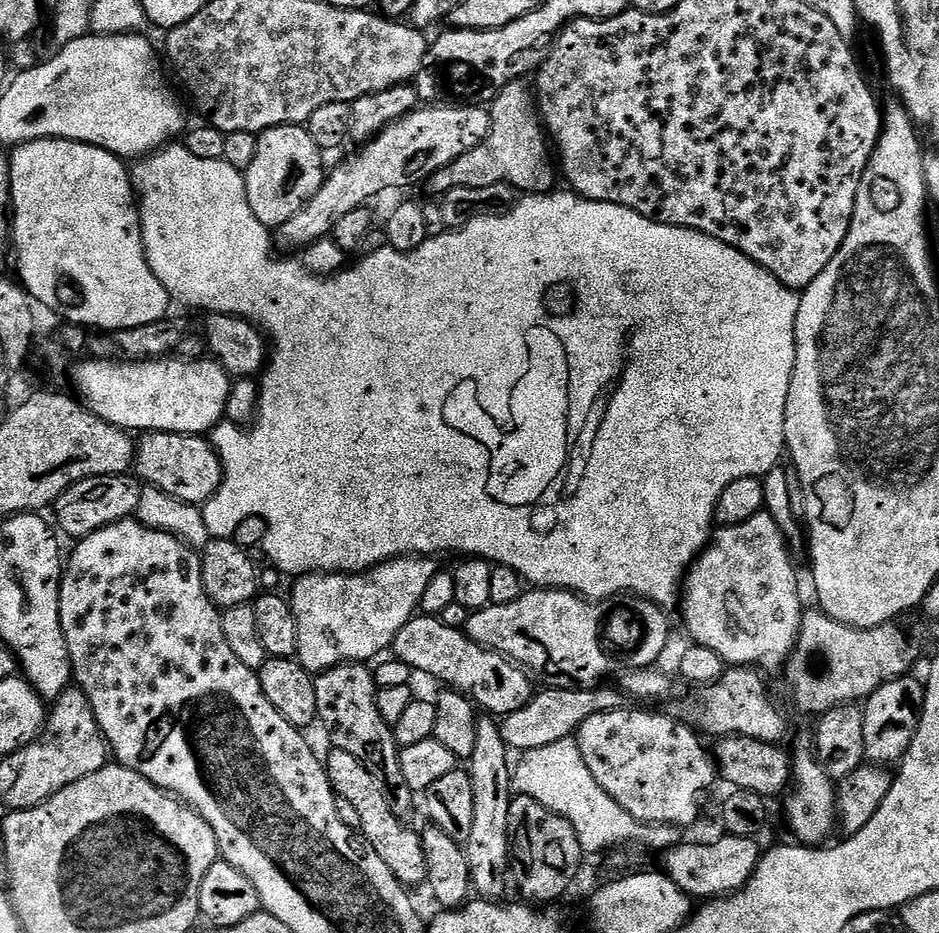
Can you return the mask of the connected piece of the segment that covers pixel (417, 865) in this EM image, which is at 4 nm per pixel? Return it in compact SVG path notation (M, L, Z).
M332 748L329 753L328 760L326 756L323 765L328 772L330 786L336 791L339 799L350 802L350 806L354 806L360 823L359 835L371 846L374 854L378 854L378 858L382 858L382 862L390 866L390 874L394 874L394 878L398 878L400 884L423 885L428 879L428 871L426 850L422 850L420 832L417 829L407 828L404 825L405 821L394 814L386 798L384 784L378 782L378 778L374 778L374 774L370 774L370 770L366 770L366 766L362 766L362 762L354 758L354 754L337 748Z

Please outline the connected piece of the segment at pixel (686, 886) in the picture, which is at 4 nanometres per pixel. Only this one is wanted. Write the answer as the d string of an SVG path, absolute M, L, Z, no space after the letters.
M721 835L721 840L709 844L681 842L663 853L662 872L673 880L687 896L693 898L719 898L739 892L750 882L762 855L762 848L751 836Z

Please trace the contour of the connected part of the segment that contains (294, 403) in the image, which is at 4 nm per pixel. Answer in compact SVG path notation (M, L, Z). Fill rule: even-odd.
M187 148L187 149L186 149L186 151L185 151L185 152L184 152L184 200L168 200L168 196L164 196L164 204L156 204L156 208L152 208L152 200L148 200L148 208L146 208L146 207L144 207L144 206L143 206L143 205L139 205L139 208L138 208L138 211L139 211L139 213L140 213L140 229L141 229L141 230L142 230L142 234L143 234L143 235L144 235L144 253L145 253L145 254L146 254L146 258L147 258L147 259L148 259L148 265L149 265L149 266L150 266L150 270L151 270L151 271L152 271L152 273L153 273L153 274L154 274L154 275L156 275L156 277L157 277L157 278L158 278L158 282L162 282L162 286L163 286L163 287L164 287L164 288L165 288L165 289L166 289L166 291L168 291L168 295L169 295L169 297L171 297L171 299L172 299L172 300L173 300L173 301L175 301L175 303L176 303L176 300L177 300L177 302L178 302L178 303L180 303L180 304L185 304L185 306L186 306L186 307L188 307L188 308L201 308L201 310L202 310L202 311L204 311L204 312L208 312L208 313L207 313L207 314L219 314L219 315L221 315L221 316L242 316L242 317L244 317L244 319L245 319L245 320L250 320L250 321L253 321L253 322L255 322L255 323L256 323L256 324L257 324L257 325L259 325L259 327L260 327L260 328L261 328L261 329L263 329L263 331L264 331L264 332L265 332L265 333L266 333L266 336L267 336L267 339L268 339L268 340L269 340L269 341L270 341L270 344L271 344L271 348L270 348L270 359L269 359L269 361L268 361L268 363L267 363L267 365L266 365L266 367L265 367L265 369L264 369L264 371L263 371L263 373L262 373L262 379L261 379L261 380L260 380L260 381L259 381L259 409L258 409L258 411L257 411L257 414L256 414L256 416L255 416L255 421L254 421L254 423L253 423L253 424L252 424L252 425L251 425L251 426L248 426L248 427L240 427L240 426L239 426L239 425L237 425L237 424L233 424L233 423L229 423L229 422L221 422L221 423L219 423L219 424L217 424L217 425L216 425L216 427L215 427L215 429L214 429L214 431L213 431L213 432L212 432L212 433L211 433L211 436L210 436L210 440L211 440L211 443L212 443L212 444L213 444L213 445L214 445L214 447L215 447L215 449L216 449L216 453L217 453L217 454L218 454L218 455L220 455L220 465L221 465L221 466L223 466L223 468L224 468L224 477L223 477L223 478L222 478L222 482L221 482L221 483L220 483L220 489L219 489L219 490L217 490L217 492L216 492L216 493L214 493L214 495L213 495L213 496L211 496L211 498L210 498L210 499L209 499L209 500L208 500L208 501L206 501L206 502L205 502L205 503L204 503L204 504L203 504L203 505L202 505L202 510L201 510L201 509L200 509L200 508L199 508L199 507L198 507L198 506L197 506L197 505L192 505L192 504L188 504L188 503L183 503L183 502L182 502L182 501L181 501L181 500L175 500L175 499L173 499L173 497L172 497L172 496L170 496L170 495L167 495L167 494L165 494L165 493L164 493L164 492L162 492L162 491L160 491L160 490L158 490L158 489L157 489L157 488L156 488L156 487L154 487L154 486L152 486L152 485L145 485L145 486L144 486L144 487L143 487L143 489L142 489L142 492L141 492L141 502L139 502L139 506L138 506L138 507L137 507L137 509L136 509L136 513L135 513L135 515L136 515L136 518L137 518L137 520L138 520L138 521L140 521L140 523L142 523L142 524L144 524L144 525L146 525L146 526L147 526L147 527L148 527L148 528L152 528L152 529L158 529L158 530L159 530L159 531L160 531L160 532L168 532L168 533L170 533L170 534L172 534L172 535L174 535L174 536L179 536L179 537L180 537L180 540L181 540L181 541L183 541L183 542L184 542L184 543L185 543L185 544L187 544L187 546L188 546L188 547L189 547L189 548L191 548L191 549L193 549L193 550L203 550L203 549L204 549L204 548L205 548L205 547L206 547L206 546L207 546L207 545L208 545L208 544L209 544L209 542L210 542L210 540L211 540L211 539L212 539L212 538L215 538L215 539L217 539L217 540L227 540L227 539L229 539L229 538L232 538L232 537L235 537L235 536L236 536L236 535L237 535L237 534L236 534L236 533L235 533L235 532L236 532L236 531L238 531L238 530L239 530L239 528L240 528L240 524L244 524L244 523L246 523L246 522L247 522L247 520L248 520L248 519L250 519L250 518L251 518L251 516L257 516L257 518L258 518L258 519L260 519L260 520L264 520L264 524L265 524L265 526L266 526L266 527L268 527L268 529L266 529L266 530L265 530L265 532L264 532L264 552L265 552L265 554L266 554L266 555L268 555L268 560L269 560L269 562L270 562L270 563L272 563L272 564L273 564L273 566L274 566L274 567L276 567L276 568L277 568L277 570L278 570L278 571L280 571L280 572L285 572L285 574L286 574L286 575L288 575L288 576L289 576L289 578L295 578L295 577L298 577L298 576L307 576L307 575L308 575L308 573L309 573L309 572L350 572L350 573L354 573L354 572L367 572L367 571L368 571L368 569L369 569L369 568L372 568L372 567L373 567L373 566L374 566L374 565L376 565L376 564L384 564L384 563L385 563L385 562L387 562L387 560L396 560L396 559L398 559L398 557L399 557L399 556L414 556L414 555L418 555L418 556L427 556L427 557L429 557L429 558L436 558L436 557L439 557L439 555L438 555L438 554L439 554L439 552L461 552L461 553L460 553L460 554L459 554L459 555L460 555L460 556L461 556L461 557L464 557L464 558L479 558L479 559L481 559L481 560L487 560L487 561L489 561L489 562L491 562L491 563L492 563L492 564L493 564L493 565L498 565L498 564L501 564L501 565L502 565L502 566L510 566L510 570L518 570L518 574L519 574L519 575L520 575L520 576L521 576L521 577L522 577L522 578L523 578L523 580L525 580L525 581L526 581L526 582L527 582L527 583L528 583L528 584L529 584L529 585L532 585L532 586L535 586L535 587L536 587L536 588L563 588L563 589L565 589L565 590L567 590L567 591L570 591L570 592L574 592L574 593L576 593L576 595L577 595L577 596L579 596L579 597L581 597L581 598L587 598L587 599L588 599L588 600L589 600L589 601L592 601L592 602L595 602L595 601L597 601L597 600L611 600L611 599L613 599L613 598L615 598L615 597L617 597L617 596L619 596L619 595L621 595L621 594L635 594L635 595L638 595L638 596L640 596L640 597L641 597L641 598L642 598L642 599L643 599L643 600L653 600L653 602L654 602L654 603L655 603L655 604L656 604L656 605L657 605L657 606L658 606L658 607L659 607L659 608L663 608L663 609L665 609L665 610L671 610L671 608L673 608L673 609L675 609L675 608L676 608L676 607L677 607L677 604L678 604L678 601L679 601L679 600L680 600L680 599L681 599L681 596L682 596L682 581L683 581L683 579L684 579L684 577L685 577L685 576L687 576L687 575L688 575L688 570L689 570L689 568L691 568L691 566L692 566L692 563L694 563L694 562L695 562L695 561L696 561L696 557L697 557L697 556L699 556L699 555L700 555L700 553L701 553L701 552L703 552L703 551L704 551L704 549L705 549L705 548L707 548L707 547L708 547L708 542L709 542L709 540L711 540L711 539L712 539L712 533L713 533L713 531L714 531L714 521L715 521L715 520L716 520L716 507L717 507L717 506L718 506L718 502L719 502L719 499L720 499L720 498L722 498L722 494L723 494L723 491L724 491L724 490L726 490L726 488L727 488L727 487L728 487L728 486L730 486L730 484L731 484L731 483L734 483L734 482L738 482L738 480L739 480L739 479L744 479L744 478L750 478L750 477L759 477L759 478L762 478L762 477L764 477L764 475L766 475L766 474L767 474L767 472L769 472L769 471L770 471L770 470L774 470L774 469L775 469L775 468L777 468L777 467L778 467L778 465L779 465L779 464L780 464L780 463L781 463L781 461L780 461L780 455L781 455L781 456L782 456L782 457L783 457L783 456L784 456L784 455L785 455L785 452L786 452L786 445L785 445L785 442L784 442L784 419L785 419L785 418L786 418L786 398L787 398L787 397L788 397L788 391L789 391L789 390L790 390L790 382L791 382L791 381L792 381L792 371L793 371L793 370L794 370L794 362L795 362L795 361L796 361L796 319L797 319L797 318L798 318L798 306L799 306L799 305L800 305L800 296L799 296L799 295L797 295L797 293L796 293L796 292L795 292L795 291L793 291L793 289L791 289L791 288L788 288L788 287L787 287L787 286L785 286L785 285L784 285L784 284L783 284L783 283L782 283L782 282L778 282L778 278L774 278L774 277L773 277L773 276L772 276L772 275L770 275L770 273L768 273L768 272L767 272L767 270L765 270L765 269L764 269L764 268L760 268L760 267L758 267L758 265L756 265L756 264L755 264L755 262L754 262L754 261L753 261L753 260L752 260L752 259L751 259L751 258L749 258L749 256L747 256L747 255L746 255L746 254L742 254L742 253L741 253L741 252L739 252L739 251L738 251L738 250L734 250L734 249L733 249L733 248L732 248L732 247L730 247L730 245L729 245L729 244L727 244L727 243L726 243L726 242L722 242L722 241L721 241L721 240L719 240L719 239L718 239L718 238L710 238L710 237L709 237L709 236L707 236L707 235L706 235L706 234L702 234L702 233L701 233L701 232L696 232L696 231L694 231L694 230L693 230L693 229L692 229L692 228L675 228L675 227L674 227L674 225L672 225L672 224L660 224L660 223L658 223L658 221L656 221L656 220L651 220L651 219L650 219L650 218L646 218L646 217L645 217L645 216L643 216L643 215L642 215L642 214L638 214L638 213L637 213L637 212L635 212L635 211L634 211L634 210L630 210L630 209L629 209L629 208L627 208L627 207L626 207L626 206L618 206L618 205L617 205L617 204L607 204L607 203L606 203L606 202L598 202L598 201L597 201L597 200L585 200L585 199L584 199L584 197L582 197L582 196L578 196L578 195L576 195L576 193L575 193L575 192L573 192L573 191L571 191L571 190L563 190L563 191L564 191L564 192L559 192L559 190L553 190L553 191L551 191L551 192L549 192L549 193L547 193L547 194L528 194L528 195L525 195L525 196L524 196L524 197L523 197L523 198L520 198L520 199L517 199L517 202L516 202L516 204L515 204L515 205L514 205L514 207L513 207L513 208L512 208L512 209L511 209L511 210L510 210L510 211L509 211L509 212L505 212L505 213L504 213L504 215L503 215L503 216L483 216L483 217L482 217L482 218L474 218L474 222L470 222L470 223L469 223L469 224L467 224L467 225L466 225L466 226L462 226L462 227L461 227L461 228L458 228L458 229L455 229L455 230L444 230L444 231L441 231L441 233L442 233L442 234L441 234L441 236L436 236L436 235L433 235L433 236L432 236L432 237L431 237L431 238L430 238L430 239L429 239L429 240L427 240L427 242L425 242L425 244L423 244L423 245L422 245L422 246L418 246L418 247L417 247L417 248L415 248L415 249L414 249L414 250L413 250L413 251L412 251L412 252L399 252L399 251L398 251L398 250L394 250L394 249L393 249L393 248L390 248L390 247L387 247L387 246L381 246L381 248L380 248L380 249L378 249L378 250L377 250L377 252L372 252L372 253L370 253L370 254L369 254L369 256L368 256L368 257L366 257L366 258L365 258L365 260L364 260L364 261L362 261L362 262L361 262L361 264L356 264L356 265L354 265L354 266L353 266L353 268L351 268L351 266L348 266L348 267L345 267L345 268L344 268L344 269L343 269L343 270L341 270L341 271L339 271L339 272L338 272L338 273L337 273L337 274L335 274L335 275L333 275L333 276L314 276L314 275L312 275L312 274L310 274L310 273L308 273L308 272L307 272L307 271L306 271L306 269L304 269L304 267L303 267L303 265L302 265L302 264L301 264L301 261L300 261L300 260L299 260L299 259L296 259L296 258L294 258L294 260L279 260L279 258L278 258L278 257L276 257L276 256L275 256L275 254L274 254L274 253L272 253L272 236L273 236L273 233L272 233L272 232L271 232L271 231L270 231L270 229L269 229L269 228L267 228L267 226L265 226L265 224L263 224L263 223L262 223L262 222L258 222L258 218L254 218L254 214L253 214L253 213L252 213L252 211L251 211L251 210L250 210L250 202L249 202L249 201L248 201L248 199L247 199L247 198L246 198L246 182L245 182L245 181L244 181L244 173L242 173L242 172L240 172L240 171L239 171L239 170L238 170L238 169L236 169L236 168L235 168L235 167L234 167L234 166L230 166L230 165L229 165L229 164L228 164L228 163L227 163L227 162L226 162L226 161L225 161L225 160L203 160L203 159L202 159L202 158L197 158L197 157L196 157L196 156L195 156L195 154L190 154L190 150L189 150L189 149L188 149L188 148Z

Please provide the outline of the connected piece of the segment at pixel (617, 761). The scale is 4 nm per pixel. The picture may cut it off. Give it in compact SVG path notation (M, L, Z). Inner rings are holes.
M627 707L614 712L594 714L582 722L575 734L578 750L594 774L594 782L622 806L634 818L644 824L674 824L681 830L687 830L700 816L700 803L708 796L708 791L718 784L718 769L715 759L704 749L705 741L698 735L697 729L687 723L679 724L668 716L659 716L656 712L628 712Z

